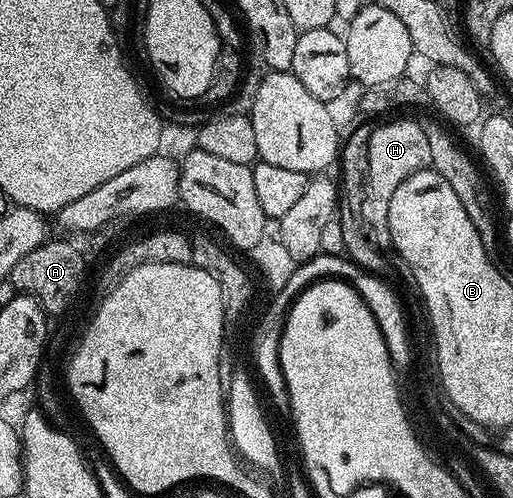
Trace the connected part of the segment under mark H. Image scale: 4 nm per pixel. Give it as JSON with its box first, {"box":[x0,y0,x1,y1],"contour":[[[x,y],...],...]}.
{"box":[363,116,431,252],"contour":[[[399,116],[396,122],[387,122],[391,120],[383,120],[383,122],[374,127],[372,135],[369,136],[368,144],[368,170],[367,170],[367,189],[364,192],[363,202],[363,218],[367,225],[367,235],[371,238],[371,242],[378,250],[384,252],[392,249],[391,233],[389,232],[389,204],[393,201],[393,192],[397,192],[398,186],[409,176],[413,176],[413,172],[421,172],[428,169],[431,164],[431,153],[429,152],[429,136],[425,136],[422,125],[417,121],[410,122],[409,119],[403,118],[407,116]]]}

